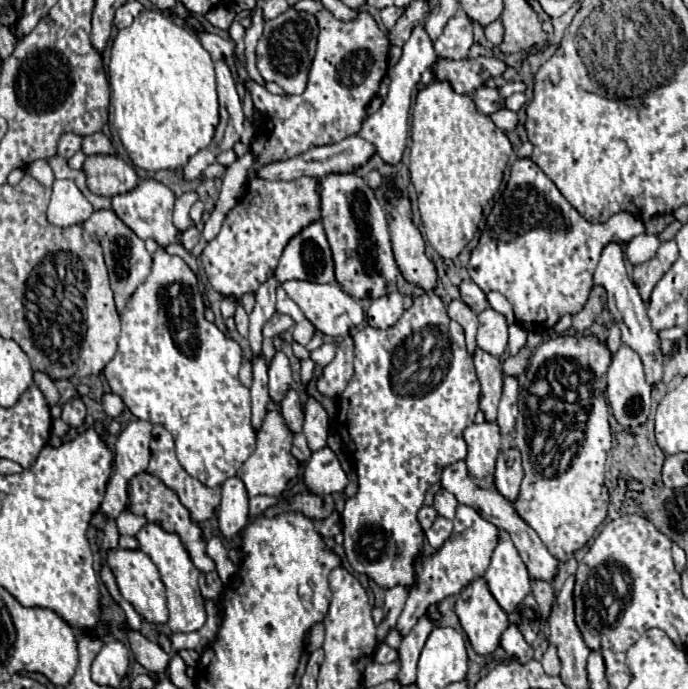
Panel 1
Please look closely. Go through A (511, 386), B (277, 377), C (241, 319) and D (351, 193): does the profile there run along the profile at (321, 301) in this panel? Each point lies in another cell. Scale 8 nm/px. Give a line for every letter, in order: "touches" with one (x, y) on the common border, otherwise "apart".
A: apart
B: apart
C: apart
D: touches (347, 293)

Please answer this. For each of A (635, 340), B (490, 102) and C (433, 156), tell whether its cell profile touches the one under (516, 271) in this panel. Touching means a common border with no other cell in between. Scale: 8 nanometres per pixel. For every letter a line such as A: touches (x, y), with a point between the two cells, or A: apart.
A: touches (599, 258)
B: apart
C: touches (501, 188)

